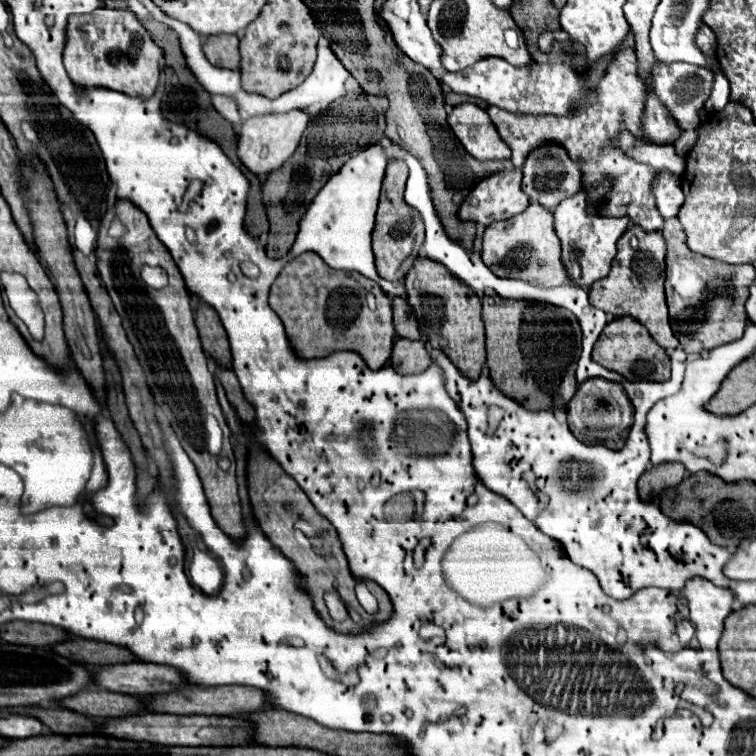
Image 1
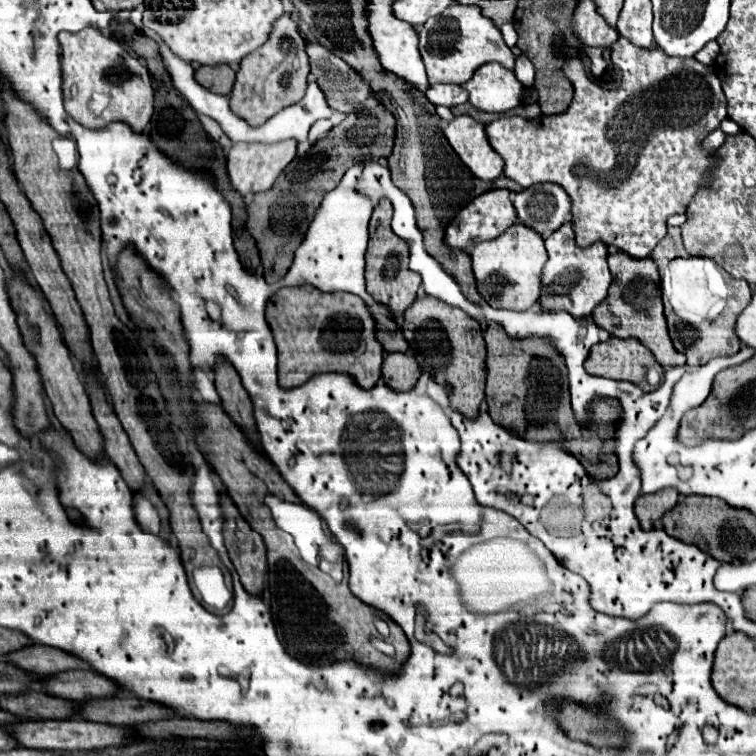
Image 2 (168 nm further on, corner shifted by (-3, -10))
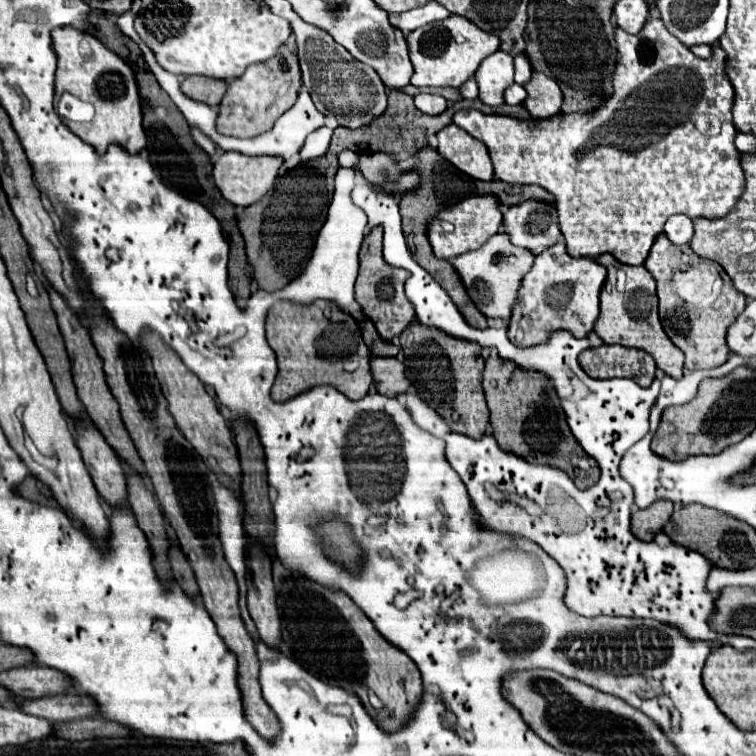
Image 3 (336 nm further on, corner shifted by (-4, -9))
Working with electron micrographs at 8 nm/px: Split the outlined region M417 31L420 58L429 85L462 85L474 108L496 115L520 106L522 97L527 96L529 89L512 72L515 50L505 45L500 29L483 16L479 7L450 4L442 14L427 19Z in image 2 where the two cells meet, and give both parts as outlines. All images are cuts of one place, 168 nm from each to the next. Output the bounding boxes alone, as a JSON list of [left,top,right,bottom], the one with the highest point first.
[[417,4,515,85],[462,62,529,114]]

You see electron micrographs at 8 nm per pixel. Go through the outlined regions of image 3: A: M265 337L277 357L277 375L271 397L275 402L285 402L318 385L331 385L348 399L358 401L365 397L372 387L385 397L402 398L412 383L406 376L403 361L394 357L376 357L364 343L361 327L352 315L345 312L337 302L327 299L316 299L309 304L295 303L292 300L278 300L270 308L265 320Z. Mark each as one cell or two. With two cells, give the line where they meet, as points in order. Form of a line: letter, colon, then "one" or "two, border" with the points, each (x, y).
A: two, border (372, 355), (369, 367), (374, 386)

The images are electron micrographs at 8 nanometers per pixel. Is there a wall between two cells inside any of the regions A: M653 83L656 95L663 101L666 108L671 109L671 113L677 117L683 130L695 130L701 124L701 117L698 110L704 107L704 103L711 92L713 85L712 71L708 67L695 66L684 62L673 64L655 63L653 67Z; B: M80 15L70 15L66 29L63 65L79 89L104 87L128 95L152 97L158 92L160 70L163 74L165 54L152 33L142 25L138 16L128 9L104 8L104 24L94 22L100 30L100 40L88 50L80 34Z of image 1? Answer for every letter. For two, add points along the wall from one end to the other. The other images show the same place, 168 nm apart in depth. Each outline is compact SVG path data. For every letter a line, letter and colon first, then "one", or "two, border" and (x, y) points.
A: one
B: one

